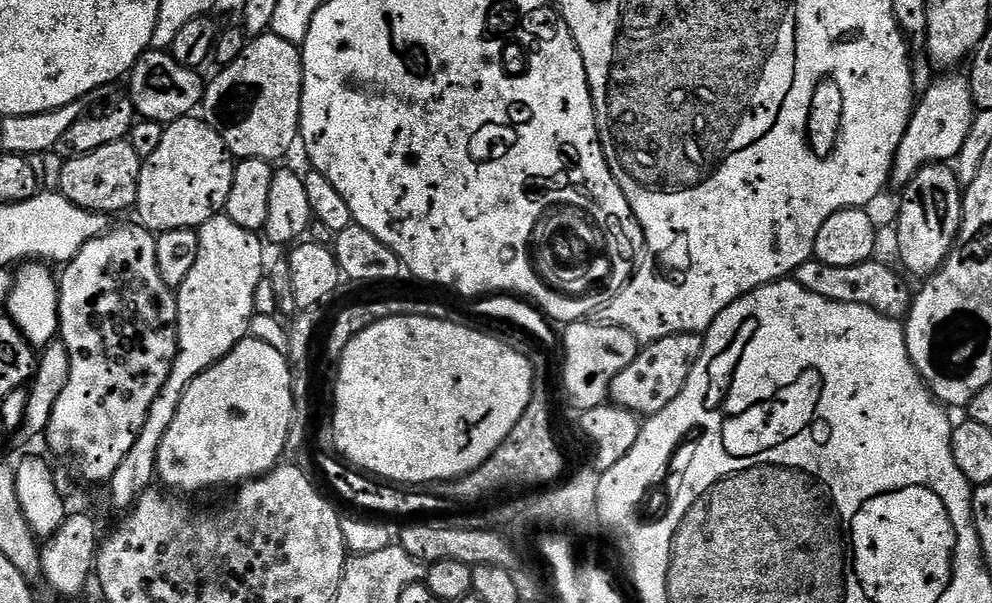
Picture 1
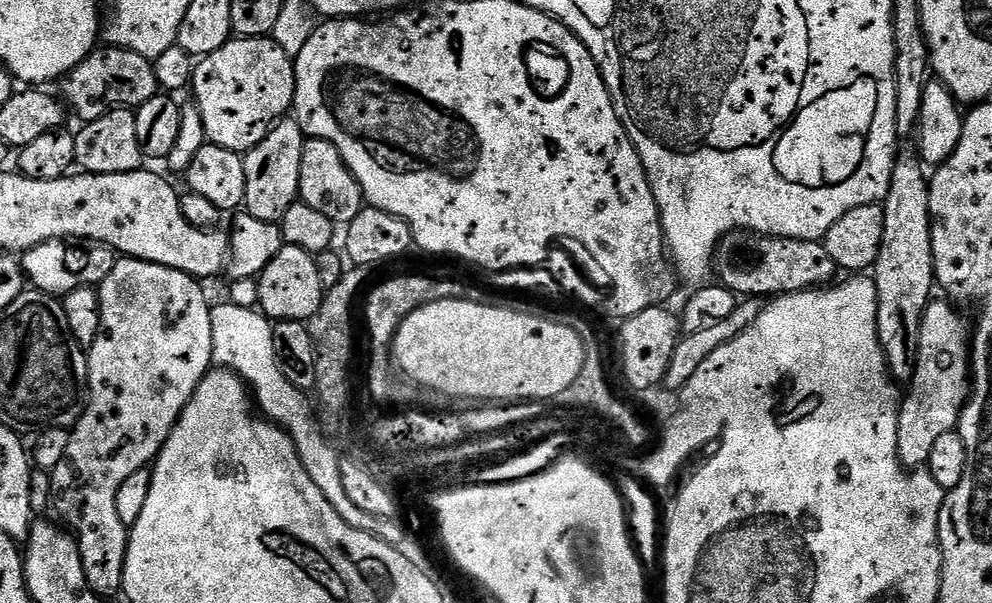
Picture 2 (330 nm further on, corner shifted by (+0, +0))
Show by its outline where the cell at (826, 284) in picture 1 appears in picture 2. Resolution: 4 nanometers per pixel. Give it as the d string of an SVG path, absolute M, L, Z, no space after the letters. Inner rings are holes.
M747 230L730 232L720 239L716 245L714 272L719 283L740 298L775 298L787 296L789 292L819 290L831 285L838 275L834 258L830 258L819 240L762 236Z

